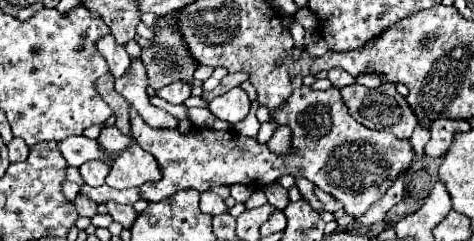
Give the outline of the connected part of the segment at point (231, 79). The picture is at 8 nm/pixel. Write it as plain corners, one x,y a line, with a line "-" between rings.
236,72
236,74
226,74
222,80
220,80
220,84
212,90
212,92
204,92
202,94
202,98
204,100
214,100
216,96
220,96
220,94
224,94
224,92
228,92
230,88
234,88
234,86
240,86
242,82
246,82
248,80
248,76
246,76
246,72

